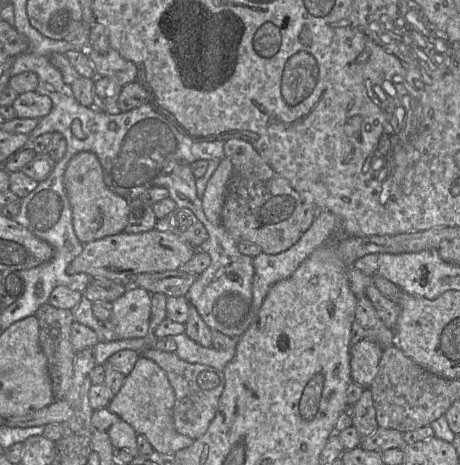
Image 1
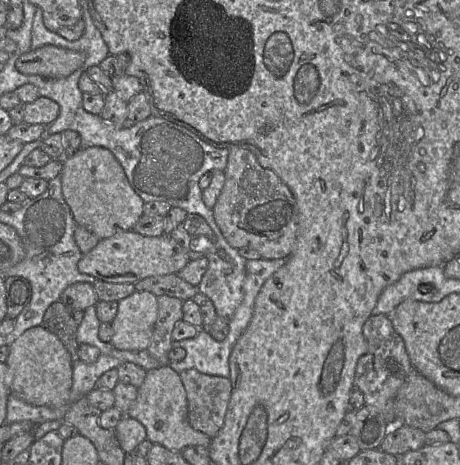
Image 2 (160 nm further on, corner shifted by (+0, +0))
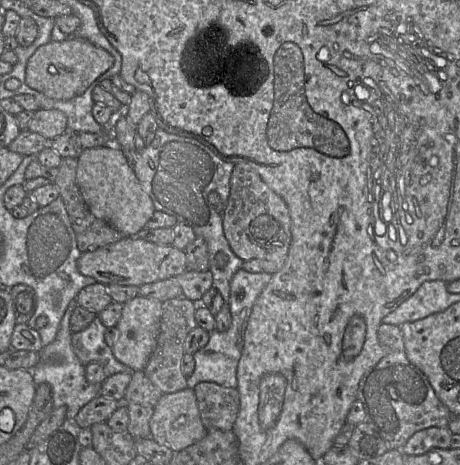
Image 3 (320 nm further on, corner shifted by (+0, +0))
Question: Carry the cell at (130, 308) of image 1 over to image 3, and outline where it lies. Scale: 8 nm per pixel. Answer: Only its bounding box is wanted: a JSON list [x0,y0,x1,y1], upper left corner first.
[111,295,162,371]

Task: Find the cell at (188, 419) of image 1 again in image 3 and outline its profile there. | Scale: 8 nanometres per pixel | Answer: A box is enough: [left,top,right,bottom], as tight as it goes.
[193,381,240,430]

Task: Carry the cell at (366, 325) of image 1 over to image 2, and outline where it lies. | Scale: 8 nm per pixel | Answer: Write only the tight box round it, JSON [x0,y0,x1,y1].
[353,315,413,425]

